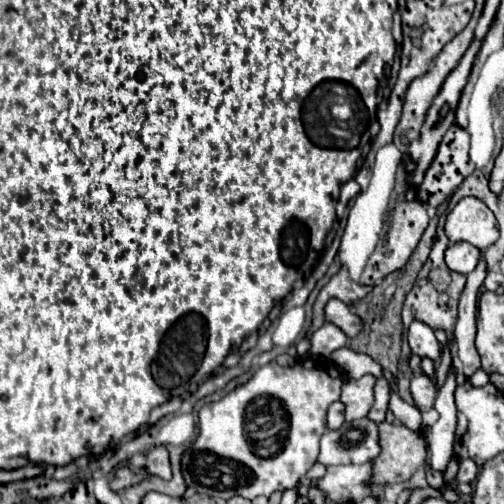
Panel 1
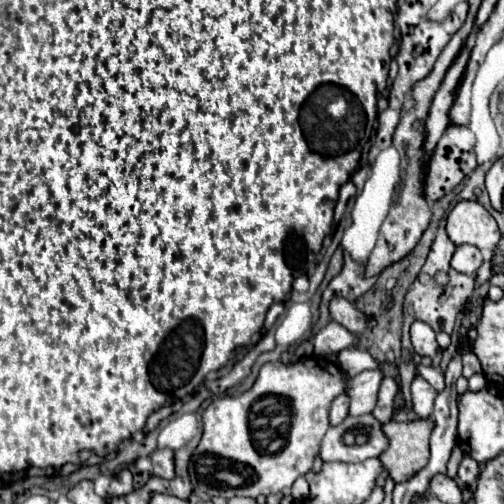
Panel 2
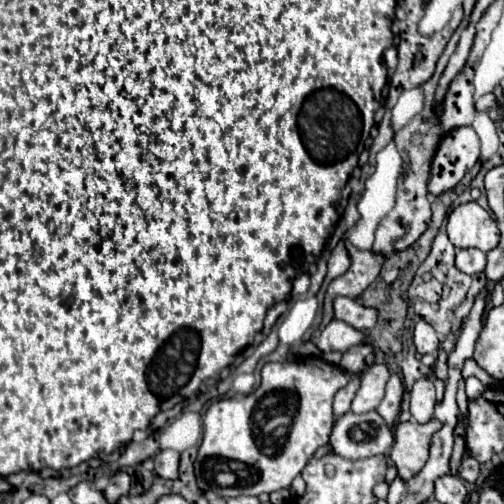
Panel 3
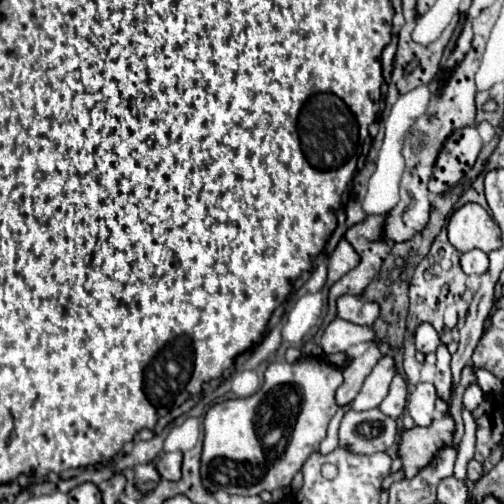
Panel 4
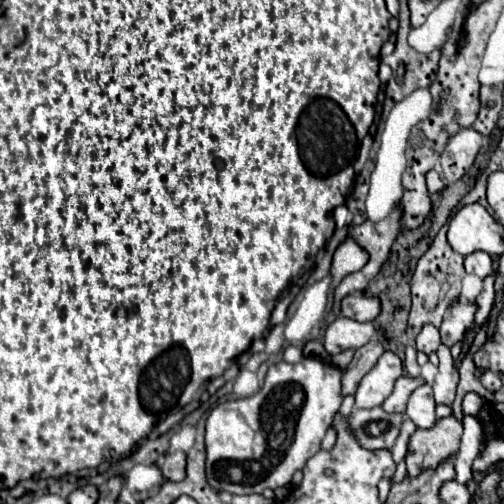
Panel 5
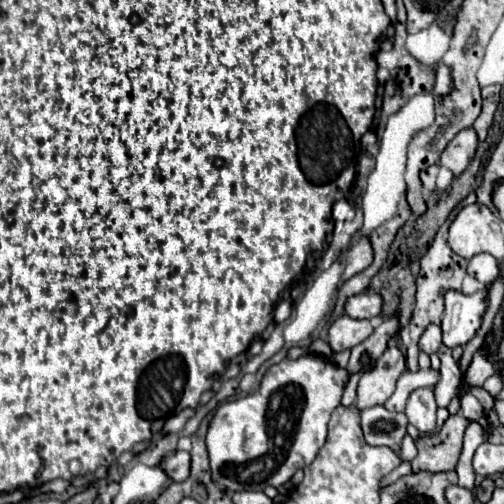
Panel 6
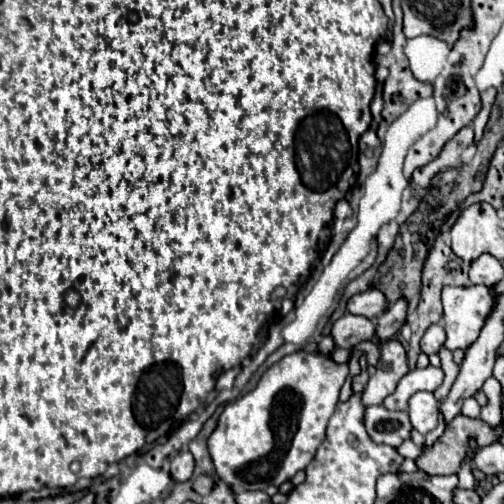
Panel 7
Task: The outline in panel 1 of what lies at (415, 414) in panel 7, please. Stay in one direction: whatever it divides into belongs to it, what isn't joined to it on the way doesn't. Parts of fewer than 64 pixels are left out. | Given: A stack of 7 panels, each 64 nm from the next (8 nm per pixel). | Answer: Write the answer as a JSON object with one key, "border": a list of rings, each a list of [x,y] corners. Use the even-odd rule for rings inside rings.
{"border":[[[420,374],[420,376],[414,376],[412,382],[410,382],[410,392],[412,392],[412,398],[414,398],[414,404],[420,412],[428,410],[434,406],[434,398],[436,398],[436,386],[434,382],[426,376],[426,374]]]}

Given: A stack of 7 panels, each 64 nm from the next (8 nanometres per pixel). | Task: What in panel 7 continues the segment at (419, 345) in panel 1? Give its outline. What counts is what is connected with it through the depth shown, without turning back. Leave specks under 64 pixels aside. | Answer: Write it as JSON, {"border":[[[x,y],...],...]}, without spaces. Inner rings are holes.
{"border":[[[432,324],[432,328],[428,328],[424,332],[424,336],[420,340],[420,348],[422,348],[422,352],[426,352],[430,356],[430,354],[436,354],[440,350],[444,340],[446,340],[446,334],[444,334],[442,324]]]}

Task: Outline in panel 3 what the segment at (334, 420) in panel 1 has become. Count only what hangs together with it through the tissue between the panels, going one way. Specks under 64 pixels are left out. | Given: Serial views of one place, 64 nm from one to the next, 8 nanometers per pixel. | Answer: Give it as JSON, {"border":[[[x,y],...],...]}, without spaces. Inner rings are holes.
{"border":[[[350,374],[348,386],[344,386],[344,388],[334,396],[334,420],[340,420],[340,418],[350,410],[350,402],[352,402],[352,398],[354,398],[354,392],[356,392],[358,384],[360,384],[358,374]]]}

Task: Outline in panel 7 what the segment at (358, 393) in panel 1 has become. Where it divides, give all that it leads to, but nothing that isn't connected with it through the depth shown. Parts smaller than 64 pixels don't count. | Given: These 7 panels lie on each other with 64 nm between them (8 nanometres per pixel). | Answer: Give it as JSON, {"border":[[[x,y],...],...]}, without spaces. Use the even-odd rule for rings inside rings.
{"border":[[[388,340],[380,350],[380,362],[376,364],[374,376],[370,376],[366,388],[362,390],[362,404],[382,404],[398,384],[398,380],[408,372],[406,350],[398,340]]]}

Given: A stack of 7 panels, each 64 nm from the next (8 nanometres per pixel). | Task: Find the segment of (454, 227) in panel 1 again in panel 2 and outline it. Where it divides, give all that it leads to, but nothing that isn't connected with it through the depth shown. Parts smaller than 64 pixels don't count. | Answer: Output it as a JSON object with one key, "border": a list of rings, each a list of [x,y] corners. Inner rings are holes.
{"border":[[[462,200],[448,214],[446,232],[454,244],[472,244],[480,250],[494,250],[500,230],[492,214],[476,200]]]}

